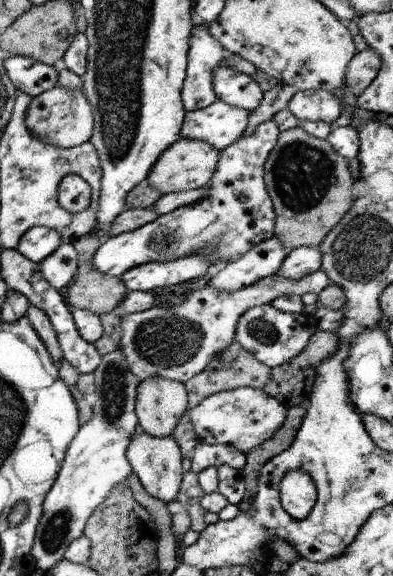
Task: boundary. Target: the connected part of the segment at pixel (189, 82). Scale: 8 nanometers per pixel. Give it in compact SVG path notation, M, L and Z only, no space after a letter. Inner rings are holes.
M197 18L194 20L191 38L188 64L181 88L181 99L186 112L206 108L217 101L213 91L213 68L227 56L220 42Z

